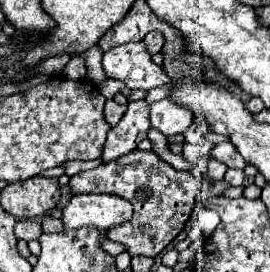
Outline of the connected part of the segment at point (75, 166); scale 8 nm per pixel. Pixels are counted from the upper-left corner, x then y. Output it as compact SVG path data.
M96 159L96 161L68 161L68 163L64 163L64 167L66 167L66 175L76 175L76 173L80 173L80 171L86 171L86 169L94 169L94 167L98 167L102 163L102 159Z

